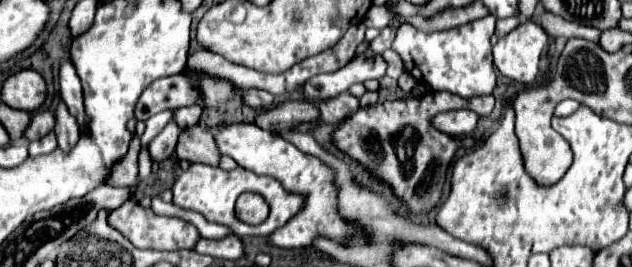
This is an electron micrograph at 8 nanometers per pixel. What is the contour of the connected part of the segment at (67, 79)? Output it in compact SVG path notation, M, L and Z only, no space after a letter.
M64 59L60 63L60 97L78 119L80 127L84 127L84 105L82 105L82 87L76 69L72 67L72 59Z

